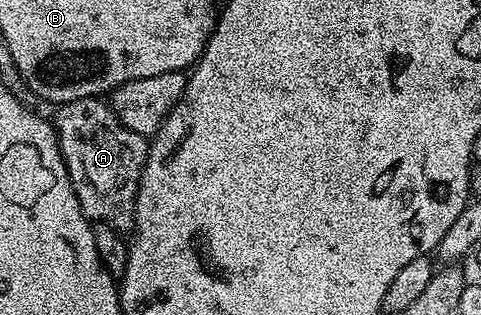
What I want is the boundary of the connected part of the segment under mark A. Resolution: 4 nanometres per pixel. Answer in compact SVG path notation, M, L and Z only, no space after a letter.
M99 97L69 101L56 111L59 112L53 115L55 136L59 139L61 157L65 161L73 193L77 193L77 201L85 217L91 220L92 224L104 223L120 233L130 232L135 225L135 198L139 192L139 182L147 160L148 140L133 133L133 129L121 125L121 121L113 113L110 102Z

